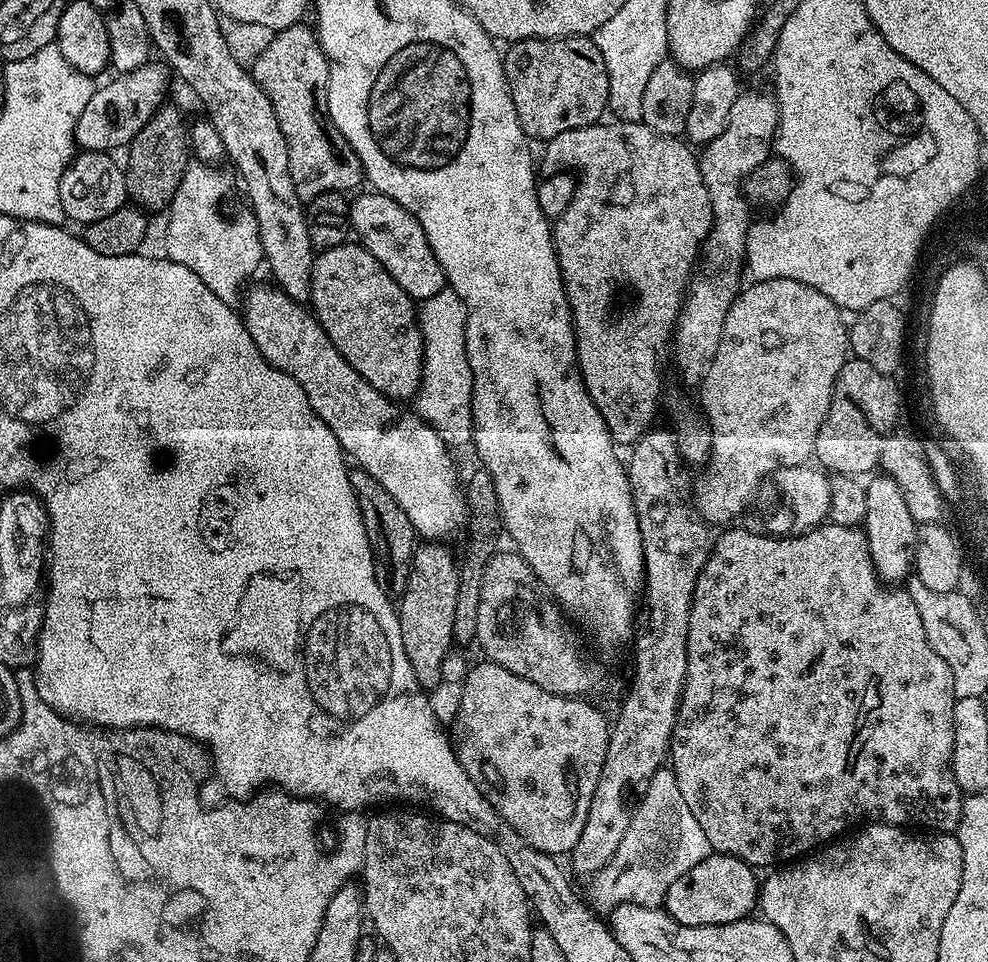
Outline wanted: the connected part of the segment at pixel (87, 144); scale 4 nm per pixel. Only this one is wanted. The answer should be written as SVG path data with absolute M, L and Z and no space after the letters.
M147 62L132 72L113 75L109 84L95 89L85 110L78 115L75 147L85 152L111 153L112 148L127 149L132 139L150 122L153 114L165 103L170 72L163 63Z

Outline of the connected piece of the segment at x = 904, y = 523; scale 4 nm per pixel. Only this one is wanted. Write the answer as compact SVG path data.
M880 474L877 480L867 481L864 493L866 494L866 518L862 525L864 537L868 539L870 558L874 562L877 576L885 582L891 580L909 579L913 571L912 549L916 540L918 525L916 520L906 510L906 500L902 492L891 479Z

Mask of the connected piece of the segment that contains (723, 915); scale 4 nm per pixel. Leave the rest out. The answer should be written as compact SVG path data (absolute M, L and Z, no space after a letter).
M710 855L672 883L662 907L682 926L718 926L747 920L758 904L758 876L756 880L755 875L752 865L738 858Z

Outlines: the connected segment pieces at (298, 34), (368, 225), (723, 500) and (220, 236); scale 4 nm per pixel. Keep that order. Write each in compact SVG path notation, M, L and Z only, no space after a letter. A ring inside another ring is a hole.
M299 22L288 29L277 31L273 41L261 50L257 60L250 65L250 74L274 106L274 114L282 126L288 147L288 170L294 178L294 186L301 201L307 202L323 192L358 187L364 180L364 167L358 154L354 154L350 142L346 142L334 122L328 119L328 59L324 57L315 31L305 24Z
M368 190L365 196L351 201L348 222L351 231L355 235L356 232L360 235L357 236L359 243L363 244L370 254L374 254L374 258L390 274L390 278L394 278L394 282L398 282L398 286L402 286L402 290L406 290L406 294L412 297L413 301L423 302L434 298L434 294L438 294L446 286L444 271L442 266L438 266L438 262L430 250L430 242L426 242L426 234L422 234L422 226L416 217L402 206L398 206L398 202L394 202L394 198L386 198L378 191Z
M774 278L773 280L757 280L755 282L749 283L749 288L745 287L743 291L739 293L736 297L736 301L730 306L730 310L726 314L726 322L724 323L724 329L722 330L722 334L720 335L720 345L718 346L718 350L716 351L716 356L712 360L712 367L710 369L710 375L707 377L706 385L708 384L708 392L712 395L712 401L708 404L708 410L706 409L706 416L709 421L714 422L716 420L716 424L714 422L714 459L711 461L710 466L705 467L700 477L696 480L696 485L691 485L690 488L690 500L694 505L699 517L704 521L705 525L713 526L712 524L724 524L720 526L728 526L733 523L732 520L736 515L739 514L740 511L743 510L744 507L748 504L748 499L753 499L754 493L771 477L773 472L776 472L778 469L782 467L798 467L800 465L807 465L809 461L813 459L815 450L816 450L816 439L820 436L820 428L824 425L824 419L826 418L826 414L830 410L830 398L832 397L832 391L834 390L834 382L838 378L838 370L842 370L842 366L844 365L844 361L849 359L850 356L850 345L848 342L848 333L850 331L849 325L844 324L844 320L842 317L842 309L835 304L833 300L830 298L826 298L826 294L822 294L818 290L814 290L810 286L806 286L802 282L794 282L790 278Z
M208 162L189 163L182 182L166 209L168 229L164 232L164 252L167 259L186 266L210 286L222 302L235 305L238 300L236 287L264 260L262 242L258 234L258 222L251 211L244 210L233 220L227 220L220 213L220 203L228 192L228 180L215 172Z

